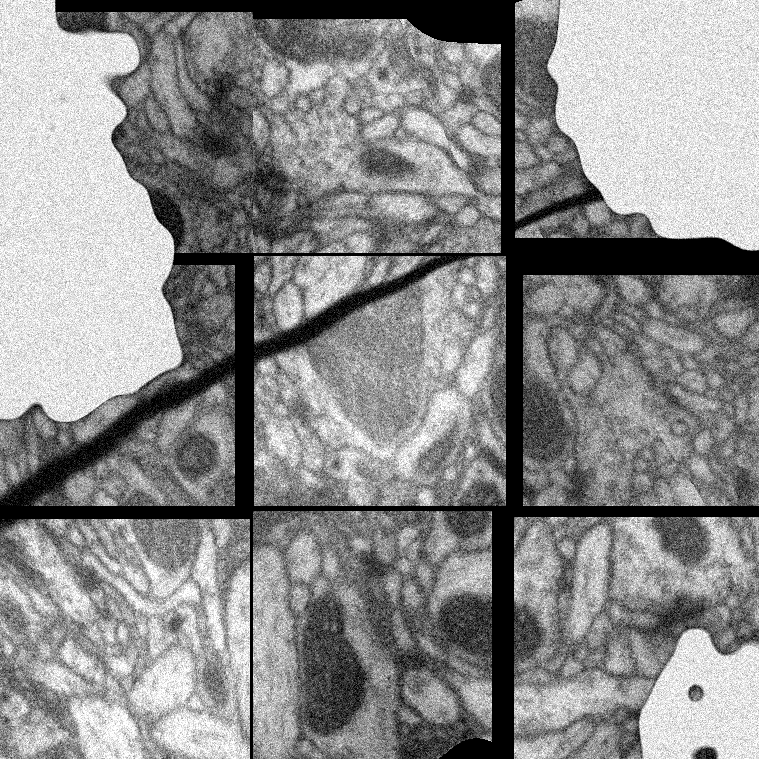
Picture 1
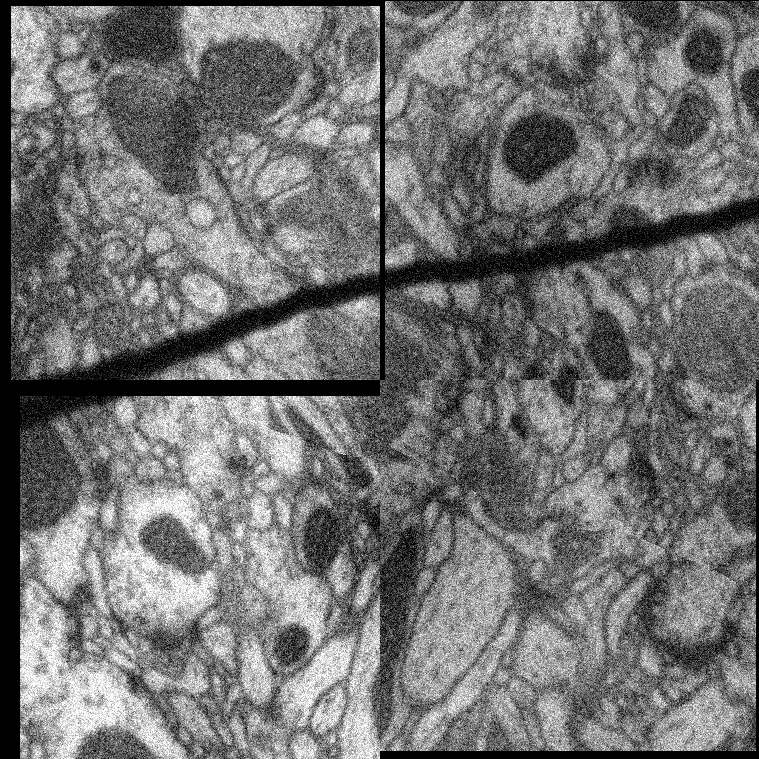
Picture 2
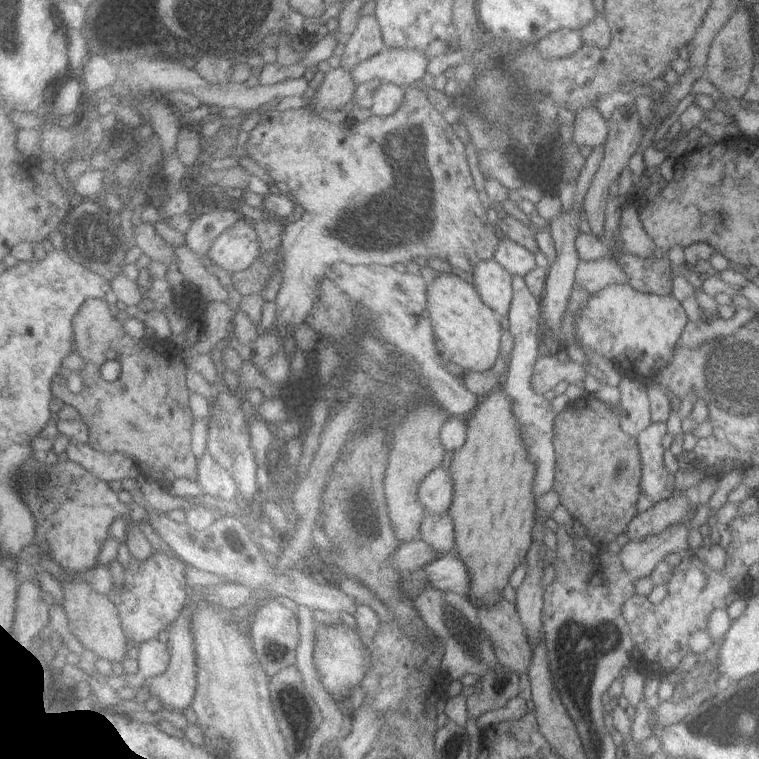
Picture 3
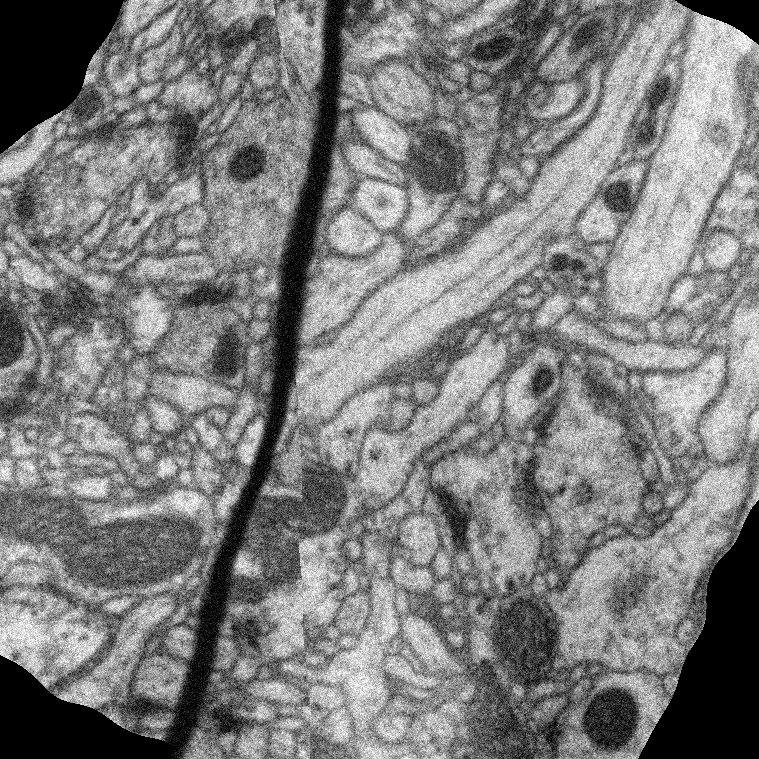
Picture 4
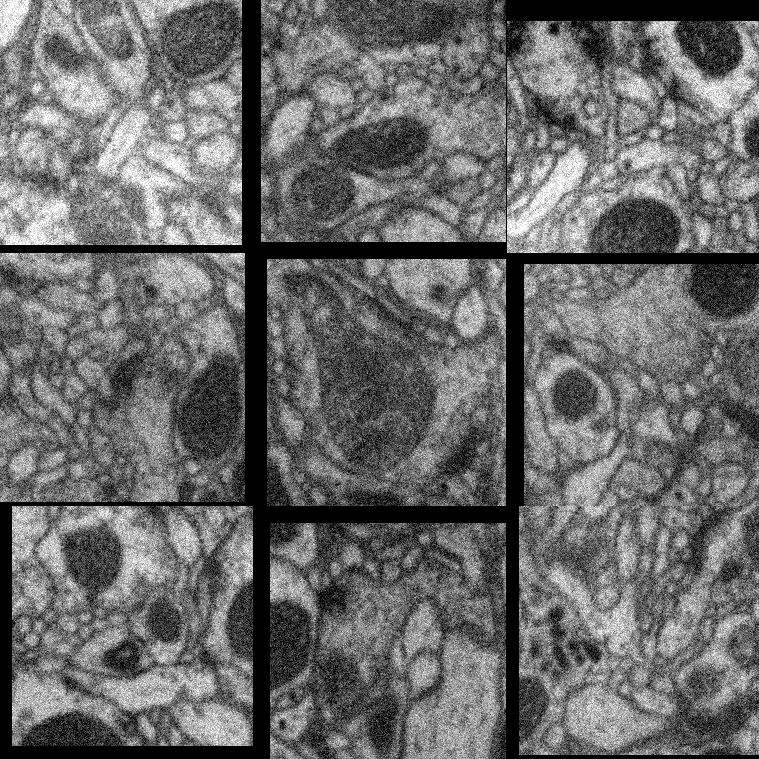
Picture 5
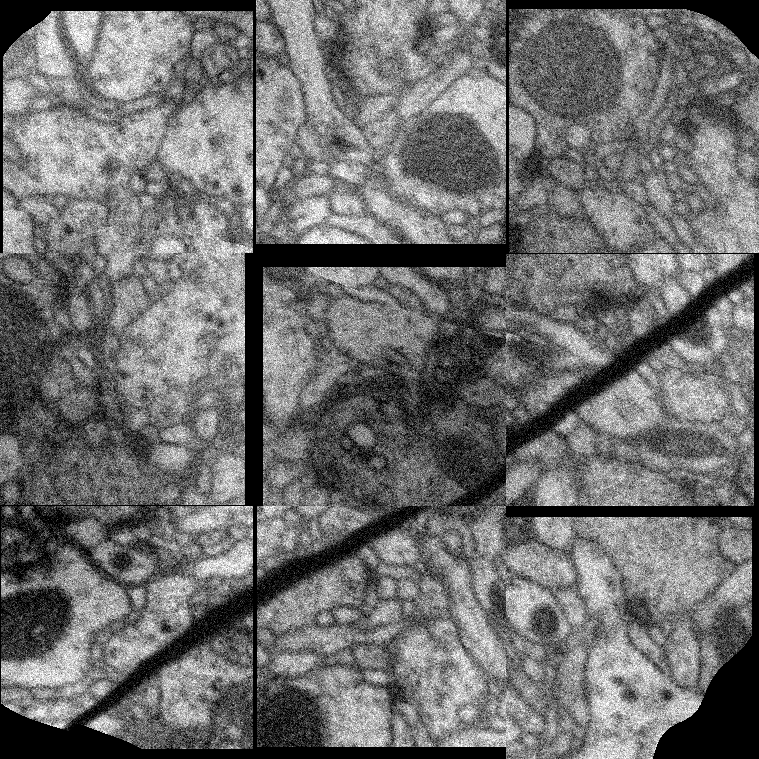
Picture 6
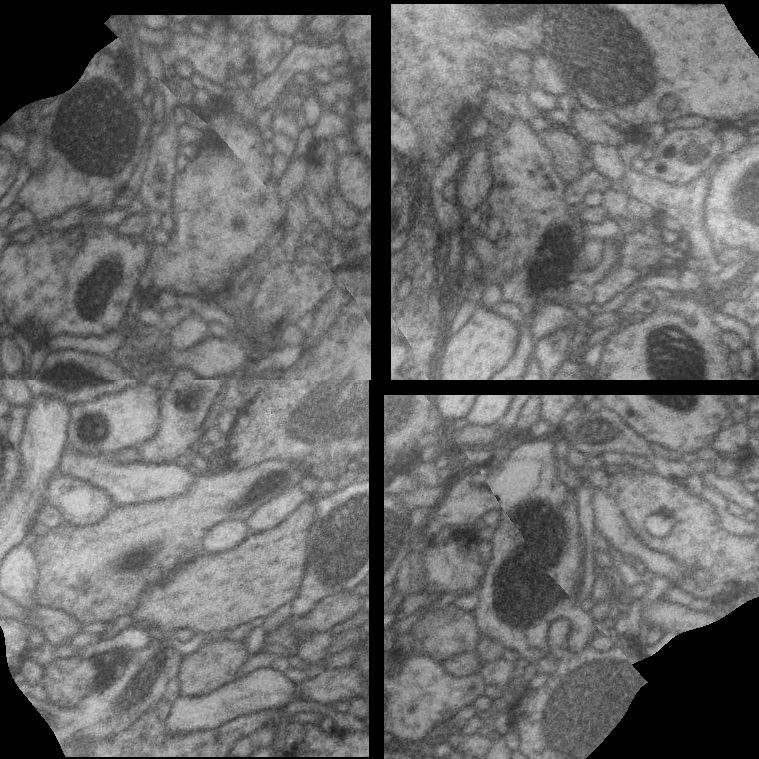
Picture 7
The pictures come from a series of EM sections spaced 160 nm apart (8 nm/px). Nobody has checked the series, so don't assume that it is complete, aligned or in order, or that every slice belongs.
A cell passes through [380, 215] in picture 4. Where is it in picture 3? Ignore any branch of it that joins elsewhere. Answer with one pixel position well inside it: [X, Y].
[436, 530]

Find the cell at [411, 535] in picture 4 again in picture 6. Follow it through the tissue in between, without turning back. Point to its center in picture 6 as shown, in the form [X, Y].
[231, 476]

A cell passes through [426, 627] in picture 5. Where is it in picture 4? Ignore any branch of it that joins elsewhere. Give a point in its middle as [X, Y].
[354, 233]

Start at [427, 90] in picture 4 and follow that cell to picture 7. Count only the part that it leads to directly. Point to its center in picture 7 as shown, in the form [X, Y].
[209, 667]

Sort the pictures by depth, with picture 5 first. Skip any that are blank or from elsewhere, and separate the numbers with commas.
5, 1, 2, 7, 6, 3, 4

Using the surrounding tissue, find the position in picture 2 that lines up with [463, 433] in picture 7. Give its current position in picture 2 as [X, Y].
[482, 311]

